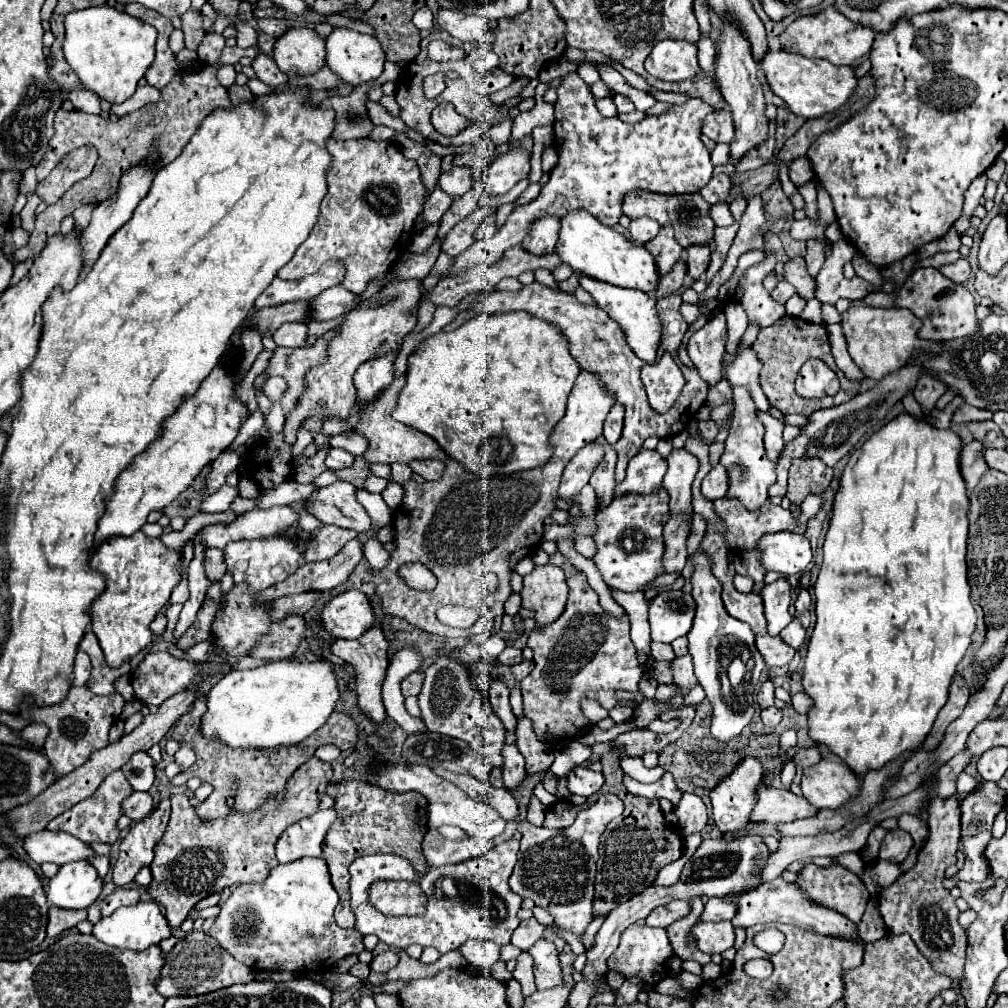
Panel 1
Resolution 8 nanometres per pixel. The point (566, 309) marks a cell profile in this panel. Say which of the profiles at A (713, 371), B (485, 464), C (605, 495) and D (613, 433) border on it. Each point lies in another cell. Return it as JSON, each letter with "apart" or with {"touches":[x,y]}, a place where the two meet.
{"A":{"touches":[701,378]},"B":{"touches":[543,321]},"C":{"touches":[615,464]},"D":{"touches":[623,420]}}

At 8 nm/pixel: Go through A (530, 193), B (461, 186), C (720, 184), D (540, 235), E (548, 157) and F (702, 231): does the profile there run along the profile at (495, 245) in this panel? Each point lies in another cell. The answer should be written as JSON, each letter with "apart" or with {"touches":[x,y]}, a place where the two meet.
{"A":{"touches":[530,201]},"B":"apart","C":{"touches":[705,184]},"D":{"touches":[534,219]},"E":{"touches":[557,158]},"F":{"touches":[654,192]}}

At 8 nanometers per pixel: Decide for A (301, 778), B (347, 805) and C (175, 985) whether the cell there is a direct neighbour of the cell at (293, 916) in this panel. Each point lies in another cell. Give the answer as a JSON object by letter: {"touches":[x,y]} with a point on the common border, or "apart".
{"A":{"touches":[255,882]},"B":{"touches":[337,893]},"C":{"touches":[230,953]}}

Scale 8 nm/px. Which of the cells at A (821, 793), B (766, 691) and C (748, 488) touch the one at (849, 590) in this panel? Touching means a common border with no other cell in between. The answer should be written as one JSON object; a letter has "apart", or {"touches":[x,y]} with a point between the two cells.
{"A":{"touches":[849,768]},"B":"apart","C":"apart"}

